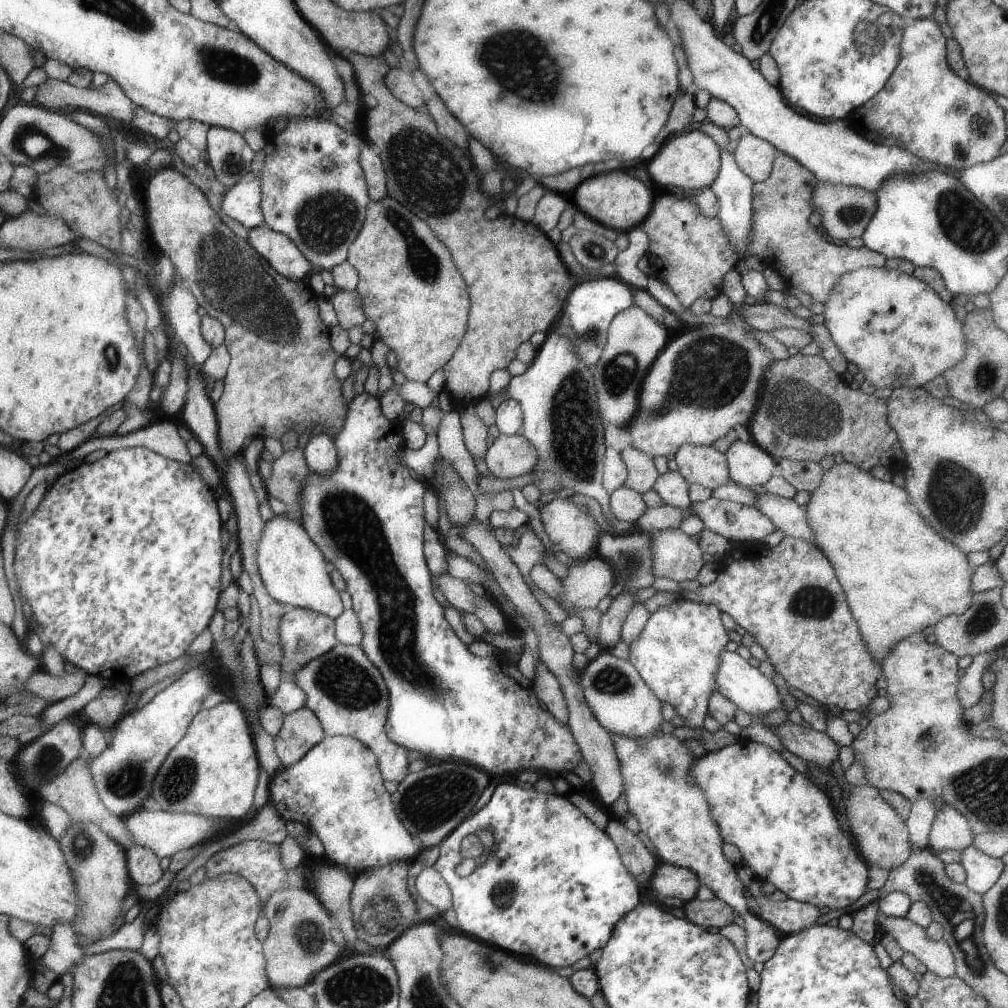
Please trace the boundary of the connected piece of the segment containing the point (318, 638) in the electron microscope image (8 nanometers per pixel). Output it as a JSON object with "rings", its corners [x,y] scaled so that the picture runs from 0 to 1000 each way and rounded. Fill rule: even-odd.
{"rings":[[[289,602],[277,617],[277,630],[282,647],[282,653],[278,657],[279,666],[282,673],[290,674],[293,667],[302,662],[305,657],[318,652],[334,640],[333,615],[315,606]]]}

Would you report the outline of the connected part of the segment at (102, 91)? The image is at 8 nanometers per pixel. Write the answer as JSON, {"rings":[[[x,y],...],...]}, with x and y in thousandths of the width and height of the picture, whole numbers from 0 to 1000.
{"rings":[[[49,76],[47,80],[37,86],[38,91],[34,101],[50,109],[77,107],[76,109],[93,111],[95,114],[111,115],[111,117],[116,117],[124,121],[129,121],[132,111],[135,109],[134,103],[125,95],[125,90],[115,78],[109,79],[107,83],[100,86],[82,88],[72,85],[67,80]]]}

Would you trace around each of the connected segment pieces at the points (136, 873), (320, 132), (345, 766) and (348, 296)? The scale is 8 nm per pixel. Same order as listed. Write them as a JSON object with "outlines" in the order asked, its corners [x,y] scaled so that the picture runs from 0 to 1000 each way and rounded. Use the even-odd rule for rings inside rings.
{"outlines":[[[[131,838],[127,841],[128,867],[134,877],[153,877],[161,871],[164,863],[160,851],[148,841]]],[[[317,116],[293,117],[285,121],[284,128],[264,140],[261,149],[253,152],[249,170],[260,181],[260,208],[262,223],[282,231],[304,253],[315,268],[328,269],[345,258],[347,244],[354,238],[364,216],[364,205],[369,200],[359,166],[358,137],[327,119]]],[[[333,729],[330,731],[322,731],[318,737],[313,738],[296,756],[289,758],[287,761],[282,761],[280,764],[274,766],[269,772],[267,782],[267,793],[271,795],[272,803],[275,808],[282,814],[299,815],[306,823],[309,823],[319,835],[322,841],[322,852],[329,857],[333,857],[338,861],[342,861],[347,865],[359,866],[363,863],[387,858],[391,854],[409,854],[416,849],[421,843],[418,833],[413,831],[403,821],[402,816],[398,814],[398,811],[394,808],[393,798],[390,796],[389,787],[381,781],[381,772],[378,769],[377,756],[374,749],[371,748],[367,741],[362,737],[357,736],[354,732],[349,732],[343,729]]],[[[334,288],[327,297],[339,325],[359,323],[365,316],[360,307],[358,292],[355,289]]]]}

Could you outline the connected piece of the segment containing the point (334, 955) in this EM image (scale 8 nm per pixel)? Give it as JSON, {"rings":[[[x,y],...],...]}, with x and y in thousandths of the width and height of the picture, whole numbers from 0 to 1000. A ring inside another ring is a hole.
{"rings":[[[304,881],[275,885],[275,890],[268,891],[261,901],[268,918],[266,929],[261,933],[268,978],[272,981],[300,979],[309,974],[314,964],[333,954],[342,942],[331,936],[327,926],[328,907],[310,884]]]}

